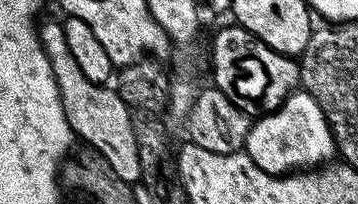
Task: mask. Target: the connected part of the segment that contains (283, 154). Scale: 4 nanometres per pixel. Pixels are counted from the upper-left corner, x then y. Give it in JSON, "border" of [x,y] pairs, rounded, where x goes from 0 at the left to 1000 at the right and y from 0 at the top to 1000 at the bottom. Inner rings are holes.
{"border":[[[830,446],[802,475],[763,554],[701,598],[682,730],[732,838],[763,858],[804,858],[818,838],[860,838],[930,784],[939,696],[899,564],[899,525],[863,456]]]}

